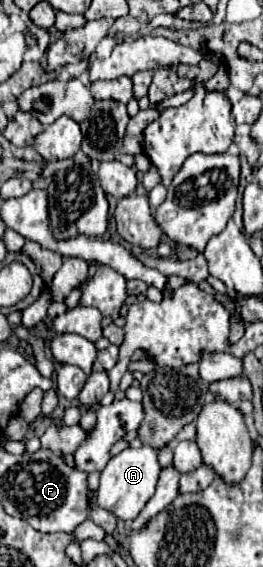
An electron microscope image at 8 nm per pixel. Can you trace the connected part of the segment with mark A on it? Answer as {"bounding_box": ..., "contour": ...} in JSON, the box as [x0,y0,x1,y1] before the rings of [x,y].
{"bounding_box":[98,445,160,523],"contour":[[[142,445],[138,449],[126,447],[118,455],[114,455],[106,469],[100,473],[100,487],[98,487],[98,507],[114,513],[118,519],[124,519],[130,523],[146,505],[146,501],[154,495],[154,487],[160,475],[158,455],[148,445]]]}

